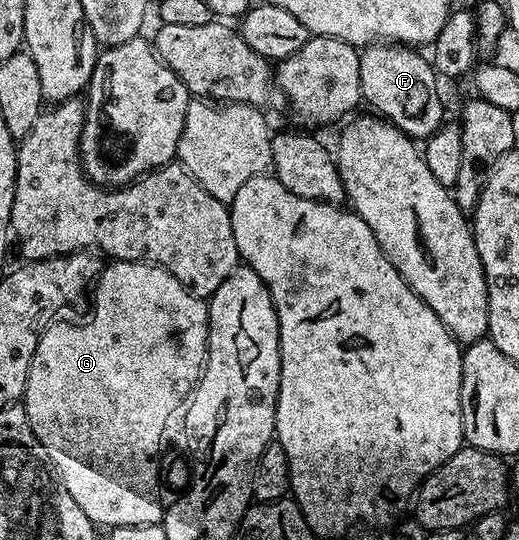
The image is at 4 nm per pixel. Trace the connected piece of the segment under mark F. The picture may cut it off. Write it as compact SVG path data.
M369 45L360 51L360 94L365 104L369 103L371 110L375 112L377 116L383 117L392 123L399 131L403 131L409 139L413 141L426 141L431 135L440 128L441 123L445 122L446 115L444 115L444 103L440 100L440 91L436 88L436 82L438 82L438 76L435 67L427 58L424 59L419 55L419 50L413 49L408 45Z

